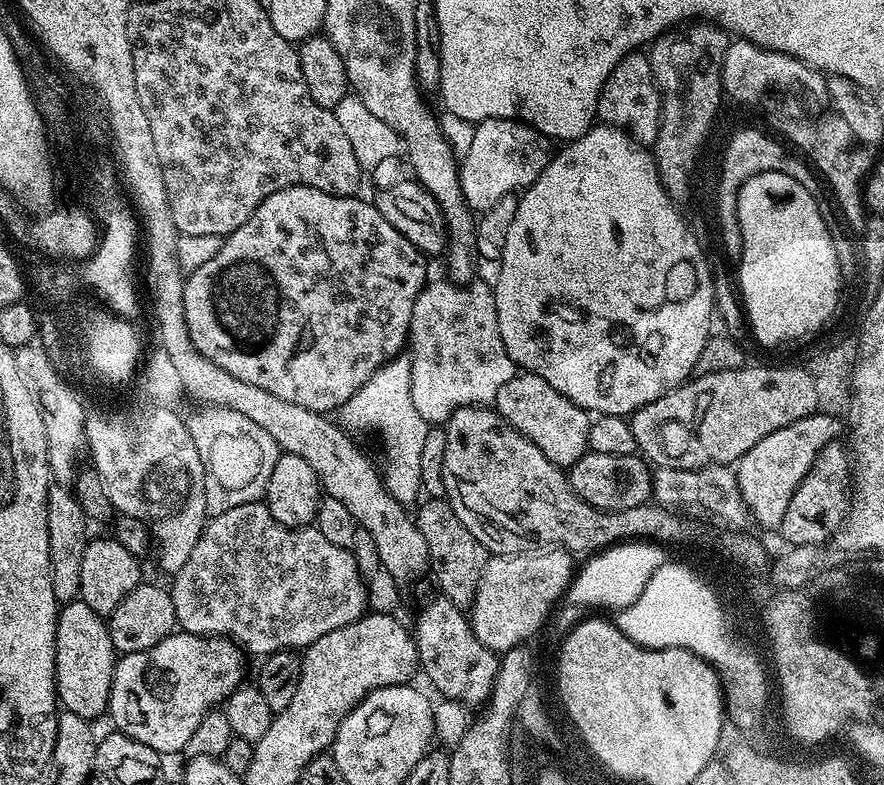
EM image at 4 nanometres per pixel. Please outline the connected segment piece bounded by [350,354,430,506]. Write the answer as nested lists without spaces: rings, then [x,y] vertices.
[[[401,354],[388,360],[375,372],[358,390],[356,396],[351,396],[352,408],[368,420],[368,424],[376,424],[376,434],[384,439],[384,456],[388,459],[384,468],[385,484],[389,494],[402,505],[412,506],[421,495],[421,462],[422,446],[426,443],[429,425],[418,414],[414,406],[414,398],[410,396],[410,362],[411,355]]]

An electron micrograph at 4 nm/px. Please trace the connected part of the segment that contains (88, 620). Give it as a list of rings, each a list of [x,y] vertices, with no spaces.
[[[79,598],[59,609],[56,618],[56,698],[59,707],[70,714],[78,714],[78,718],[89,722],[95,721],[95,716],[104,716],[110,702],[110,690],[118,653],[114,642],[110,642],[110,630],[105,617],[94,614],[86,602]]]

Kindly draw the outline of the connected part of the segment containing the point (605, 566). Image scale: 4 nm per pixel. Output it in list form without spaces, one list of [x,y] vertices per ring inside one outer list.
[[[647,541],[621,542],[591,555],[580,570],[573,575],[566,600],[582,608],[612,608],[614,612],[636,602],[644,592],[654,572],[667,563],[667,552],[661,545]]]

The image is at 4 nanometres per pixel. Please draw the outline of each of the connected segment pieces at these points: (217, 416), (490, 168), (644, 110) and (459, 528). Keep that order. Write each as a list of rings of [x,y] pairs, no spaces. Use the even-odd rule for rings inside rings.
[[[204,406],[199,409],[187,421],[190,430],[190,438],[194,438],[194,446],[198,446],[198,454],[202,458],[204,477],[206,478],[206,510],[209,517],[217,516],[223,512],[235,513],[238,506],[254,504],[263,501],[266,494],[266,486],[270,482],[270,473],[274,471],[274,462],[278,462],[281,456],[278,443],[262,430],[261,426],[238,414],[236,410]]]
[[[483,120],[475,125],[474,142],[459,161],[460,185],[464,201],[473,213],[490,210],[498,198],[519,194],[546,170],[554,155],[553,141],[522,120]]]
[[[643,51],[627,52],[622,62],[610,70],[610,78],[606,78],[602,94],[598,94],[596,114],[605,125],[627,132],[637,144],[655,145],[660,129],[660,87],[656,85],[654,70]]]
[[[428,498],[425,501],[424,505],[421,503],[415,509],[417,512],[414,512],[414,519],[422,538],[426,538],[430,572],[433,577],[436,575],[439,595],[452,600],[454,606],[461,610],[471,609],[478,582],[482,582],[482,570],[486,570],[490,554],[486,546],[482,546],[482,542],[478,542],[478,538],[474,538],[474,534],[470,534],[470,530],[466,530],[462,522],[458,522],[458,514],[454,514],[447,499]]]

